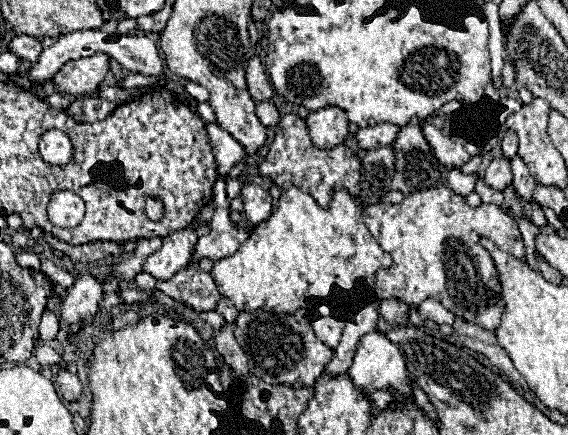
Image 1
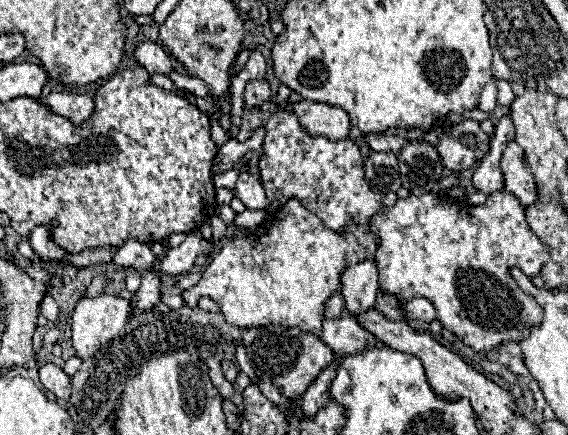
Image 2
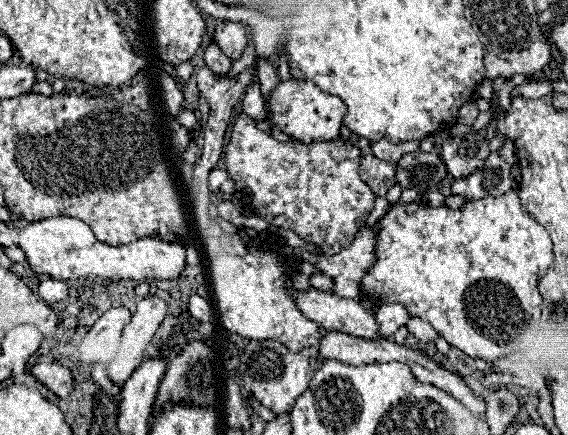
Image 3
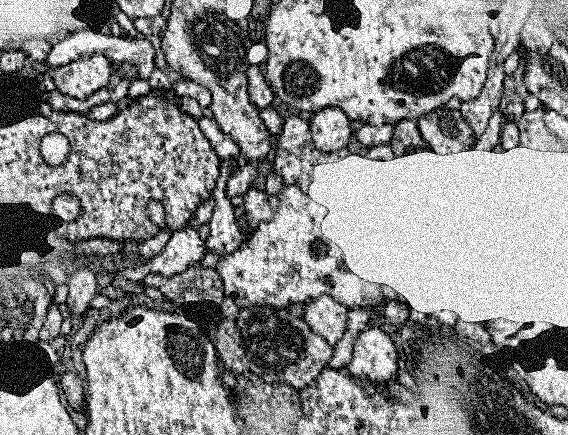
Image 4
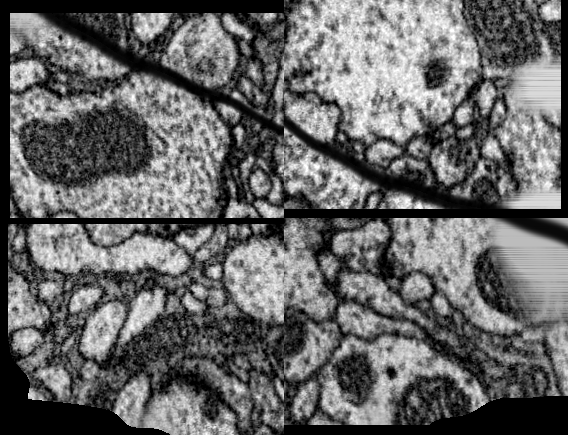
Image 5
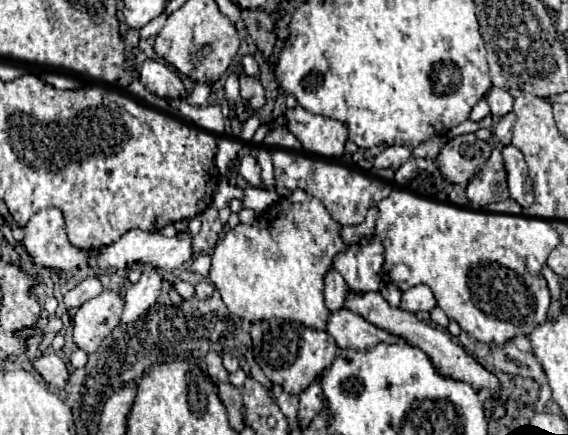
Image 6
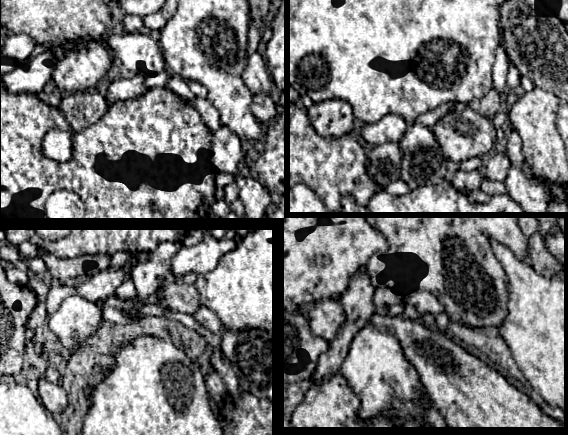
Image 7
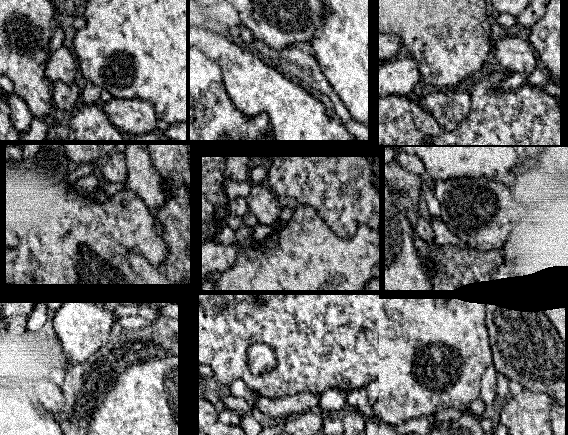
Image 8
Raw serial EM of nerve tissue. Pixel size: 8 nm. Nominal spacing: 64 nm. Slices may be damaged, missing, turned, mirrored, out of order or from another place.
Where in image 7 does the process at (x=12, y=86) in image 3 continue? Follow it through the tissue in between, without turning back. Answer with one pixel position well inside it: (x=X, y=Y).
(x=37, y=72)

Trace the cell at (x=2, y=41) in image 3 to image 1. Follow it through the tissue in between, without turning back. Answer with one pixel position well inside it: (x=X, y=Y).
(x=26, y=48)

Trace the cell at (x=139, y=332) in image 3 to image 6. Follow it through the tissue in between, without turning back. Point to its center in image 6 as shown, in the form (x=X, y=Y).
(x=139, y=300)

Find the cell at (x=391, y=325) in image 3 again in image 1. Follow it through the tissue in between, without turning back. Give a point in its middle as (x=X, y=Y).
(x=430, y=309)

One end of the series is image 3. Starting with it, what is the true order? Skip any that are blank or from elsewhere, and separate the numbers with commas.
3, 5, 6, 2, 8, 7, 1, 4

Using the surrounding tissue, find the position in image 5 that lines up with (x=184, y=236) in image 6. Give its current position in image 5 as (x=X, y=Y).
(x=193, y=242)

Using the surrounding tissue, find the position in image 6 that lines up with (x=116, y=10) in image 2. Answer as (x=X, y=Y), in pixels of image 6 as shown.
(x=111, y=26)

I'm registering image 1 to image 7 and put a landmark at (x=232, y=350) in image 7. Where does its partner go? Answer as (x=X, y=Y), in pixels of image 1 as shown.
(x=245, y=338)

